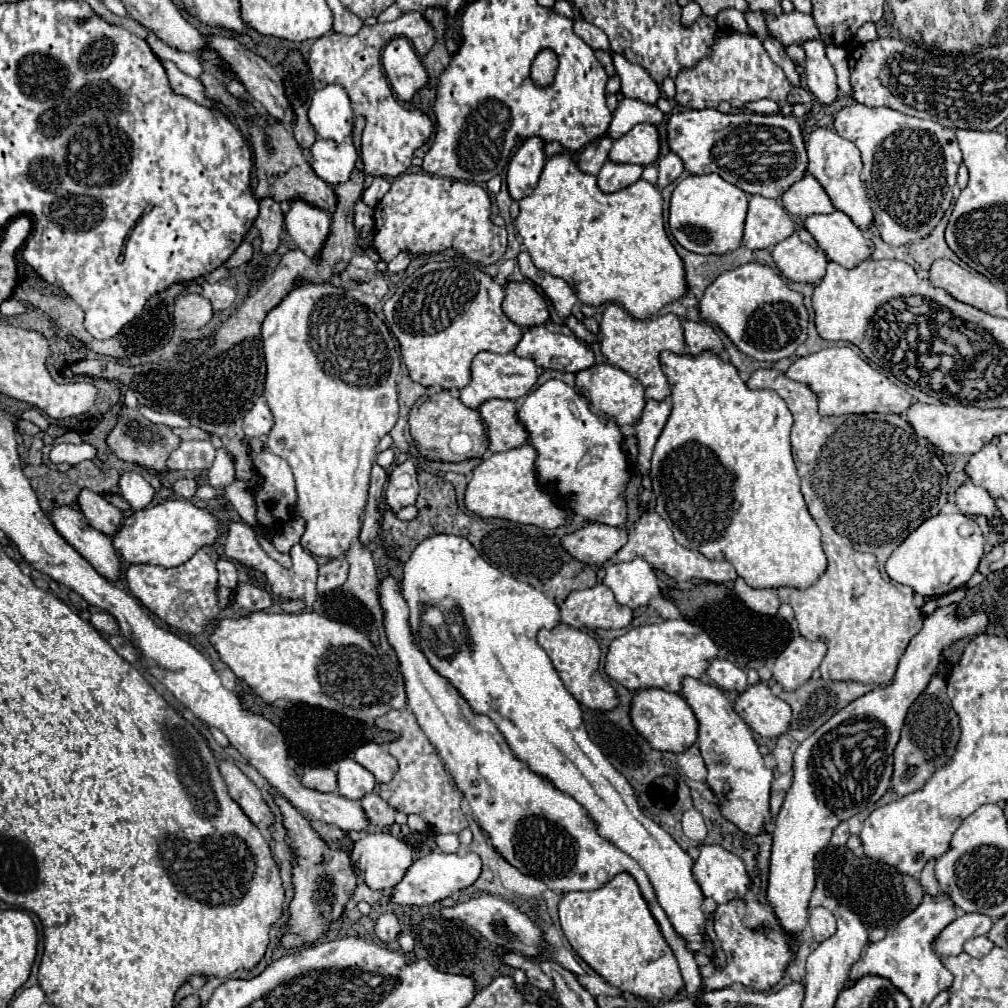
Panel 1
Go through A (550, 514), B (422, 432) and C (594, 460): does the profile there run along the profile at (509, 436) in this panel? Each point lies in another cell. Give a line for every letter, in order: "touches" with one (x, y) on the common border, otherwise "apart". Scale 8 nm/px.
A: touches (509, 449)
B: touches (486, 430)
C: touches (522, 423)

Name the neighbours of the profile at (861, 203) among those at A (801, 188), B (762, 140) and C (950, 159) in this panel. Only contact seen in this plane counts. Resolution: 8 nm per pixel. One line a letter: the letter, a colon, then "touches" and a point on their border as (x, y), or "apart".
A: touches (823, 189)
B: touches (806, 154)
C: touches (860, 171)

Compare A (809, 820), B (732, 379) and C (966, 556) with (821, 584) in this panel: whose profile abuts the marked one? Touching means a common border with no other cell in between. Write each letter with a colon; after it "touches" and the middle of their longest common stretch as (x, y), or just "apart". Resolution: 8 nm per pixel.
A: touches (903, 654)
B: touches (800, 485)
C: touches (897, 547)

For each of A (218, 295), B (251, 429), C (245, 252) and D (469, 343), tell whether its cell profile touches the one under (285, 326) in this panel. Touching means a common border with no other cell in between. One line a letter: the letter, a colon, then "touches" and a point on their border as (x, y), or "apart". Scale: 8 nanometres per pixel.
A: apart
B: touches (271, 413)
C: apart
D: touches (394, 338)

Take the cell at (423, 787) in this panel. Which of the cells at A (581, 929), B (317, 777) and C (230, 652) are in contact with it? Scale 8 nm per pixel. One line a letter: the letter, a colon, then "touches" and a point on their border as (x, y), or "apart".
A: apart
B: apart
C: touches (389, 711)

